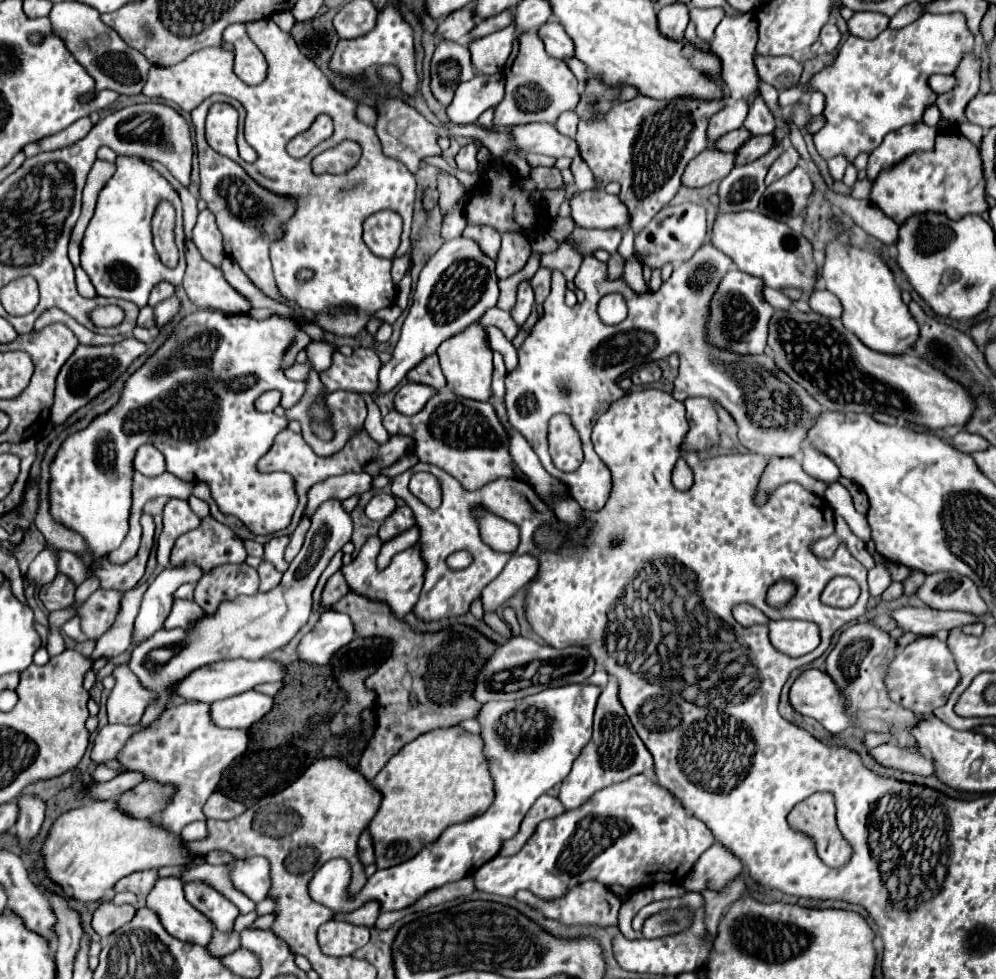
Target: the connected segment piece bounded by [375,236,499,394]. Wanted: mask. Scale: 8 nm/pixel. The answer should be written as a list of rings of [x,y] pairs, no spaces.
[[[465,236],[447,240],[421,270],[413,306],[403,322],[401,338],[391,360],[379,370],[379,388],[375,394],[387,394],[389,390],[393,390],[411,368],[415,368],[427,356],[435,354],[437,346],[443,340],[465,330],[469,324],[481,318],[485,310],[493,308],[497,304],[497,298],[499,288],[495,276],[495,260],[483,256],[481,248],[477,248],[477,244],[473,244],[473,240]]]

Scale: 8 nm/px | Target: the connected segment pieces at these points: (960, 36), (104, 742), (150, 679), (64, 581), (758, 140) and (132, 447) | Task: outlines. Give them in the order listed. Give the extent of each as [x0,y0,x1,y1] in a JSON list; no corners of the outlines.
[[809,12,973,162],[91,724,143,762],[129,500,353,724],[39,574,75,612],[735,136,773,166],[49,312,305,566]]

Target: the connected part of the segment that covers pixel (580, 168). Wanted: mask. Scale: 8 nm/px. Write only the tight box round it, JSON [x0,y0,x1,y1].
[569,156,595,190]

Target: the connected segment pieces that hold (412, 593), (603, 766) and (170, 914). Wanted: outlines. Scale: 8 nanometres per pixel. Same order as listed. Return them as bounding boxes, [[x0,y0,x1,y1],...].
[[341,537,425,620],[559,678,653,808],[145,878,213,944]]

